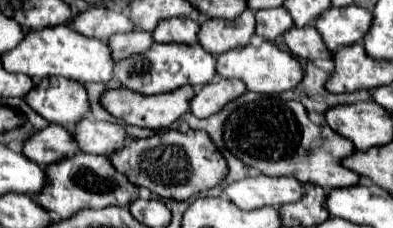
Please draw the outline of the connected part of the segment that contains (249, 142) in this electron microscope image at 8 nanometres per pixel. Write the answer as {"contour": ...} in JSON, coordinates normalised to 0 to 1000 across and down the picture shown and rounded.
{"contour":[[[674,421],[659,447],[618,456],[573,544],[573,632],[628,728],[659,737],[679,772],[746,772],[766,807],[807,807],[827,833],[908,816],[919,772],[873,728],[873,693],[903,675],[893,614],[863,596],[837,553],[802,553],[781,482],[756,439]]]}

